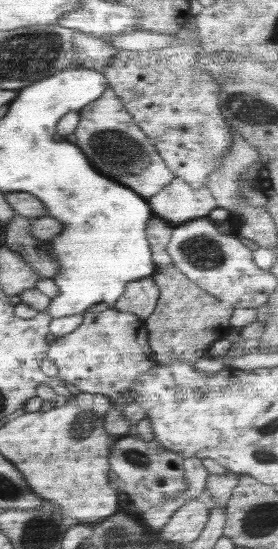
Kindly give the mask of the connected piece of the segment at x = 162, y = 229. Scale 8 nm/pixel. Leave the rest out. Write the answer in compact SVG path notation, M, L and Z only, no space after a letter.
M155 215L149 219L146 226L146 236L151 249L151 262L153 262L153 273L157 270L165 270L165 268L172 265L171 258L166 252L166 246L175 226L169 226L167 220Z

